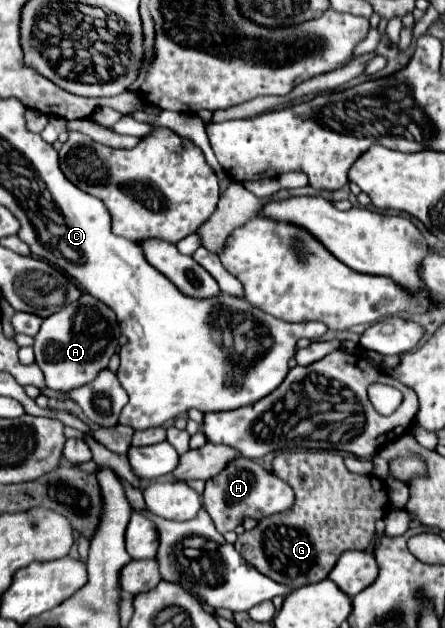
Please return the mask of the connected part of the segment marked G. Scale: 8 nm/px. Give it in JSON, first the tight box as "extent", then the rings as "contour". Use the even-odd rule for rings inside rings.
{"extent":[234,450,388,588],"contour":[[[326,450],[282,452],[272,460],[272,474],[278,476],[280,480],[284,480],[286,484],[290,484],[290,488],[296,494],[294,506],[284,512],[258,520],[256,528],[246,530],[234,542],[234,548],[238,550],[238,554],[244,560],[248,560],[248,564],[252,564],[260,574],[264,574],[280,584],[286,584],[290,588],[300,588],[300,586],[324,580],[330,574],[330,570],[336,566],[342,552],[366,550],[366,546],[370,544],[370,540],[374,536],[374,522],[384,516],[384,504],[388,500],[382,480],[378,480],[374,476],[360,476],[360,474],[350,472],[344,466],[340,454],[326,452]]]}

